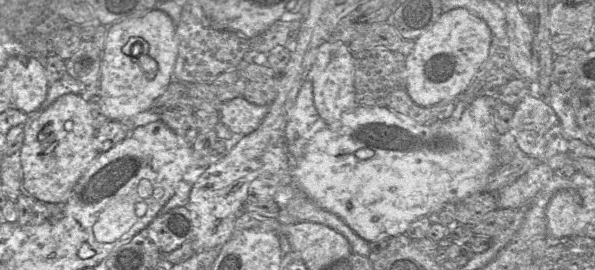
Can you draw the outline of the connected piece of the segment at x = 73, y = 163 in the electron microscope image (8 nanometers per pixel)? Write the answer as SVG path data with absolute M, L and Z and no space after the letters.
M76 94L63 95L46 110L31 117L23 127L24 140L20 149L23 191L45 204L65 204L75 184L98 154L94 150L96 130L92 126L88 101Z

